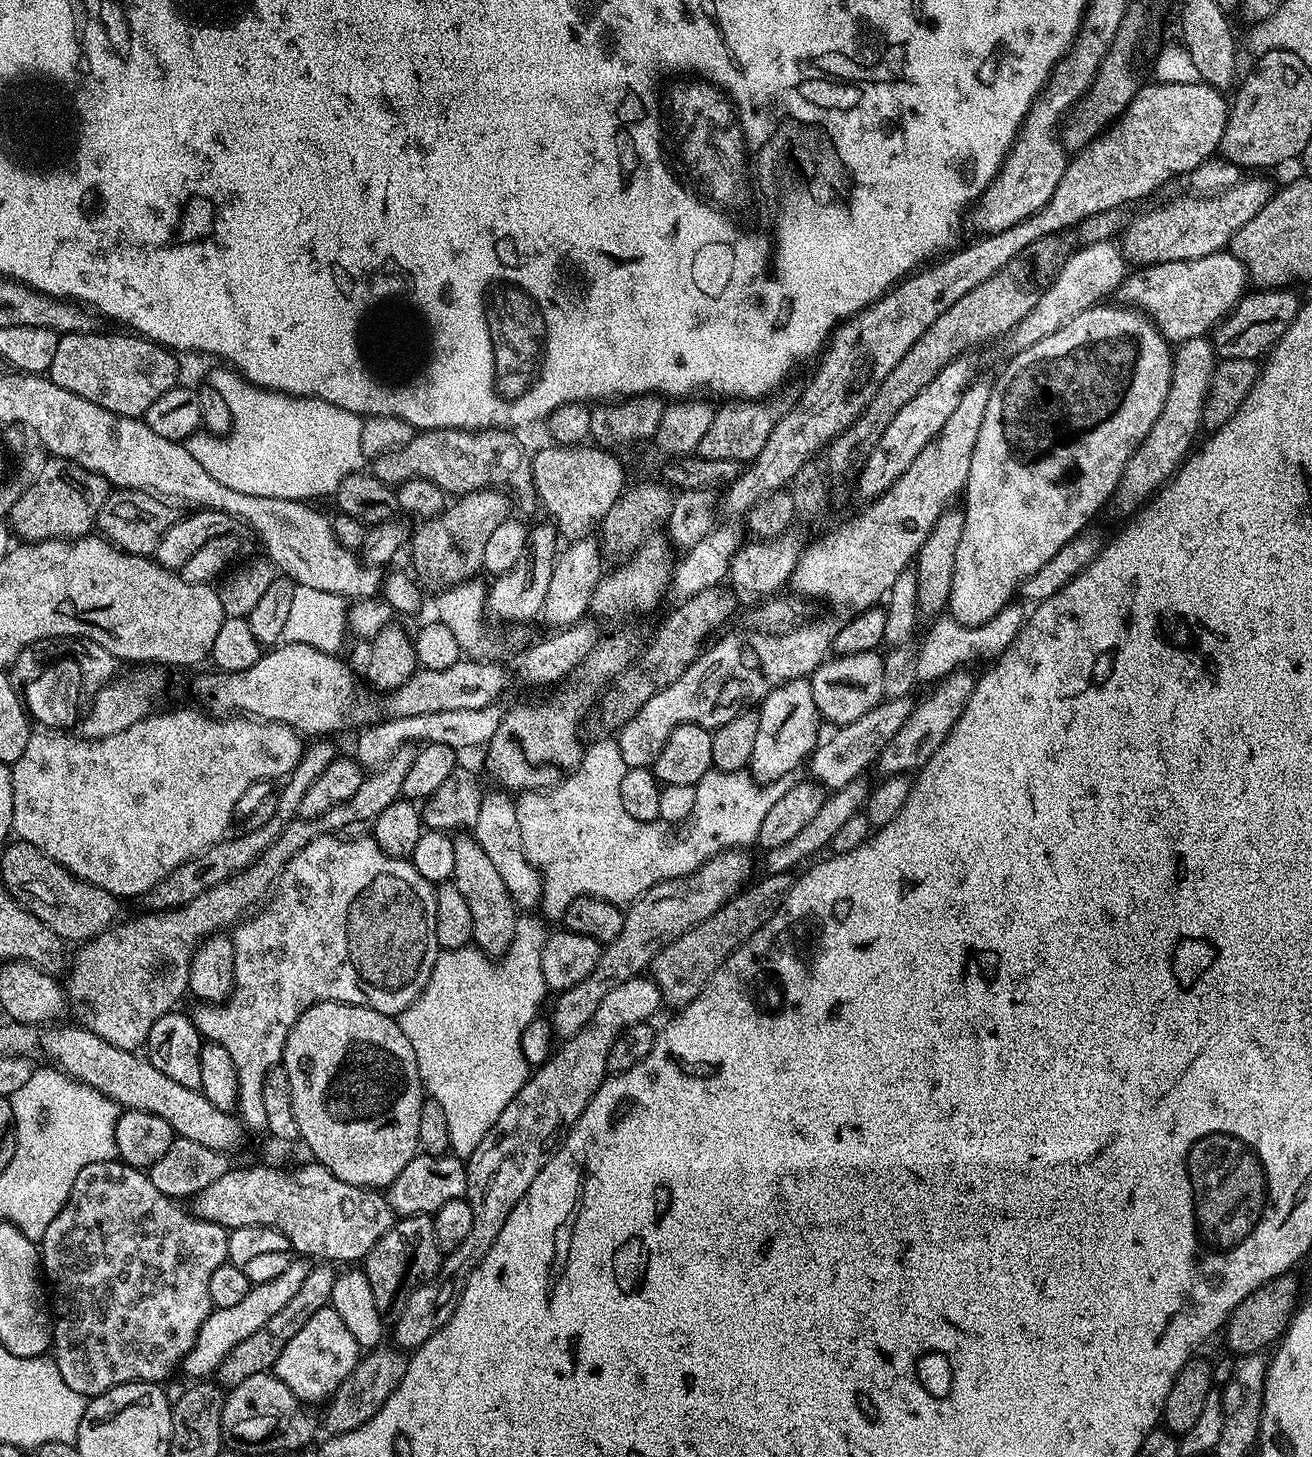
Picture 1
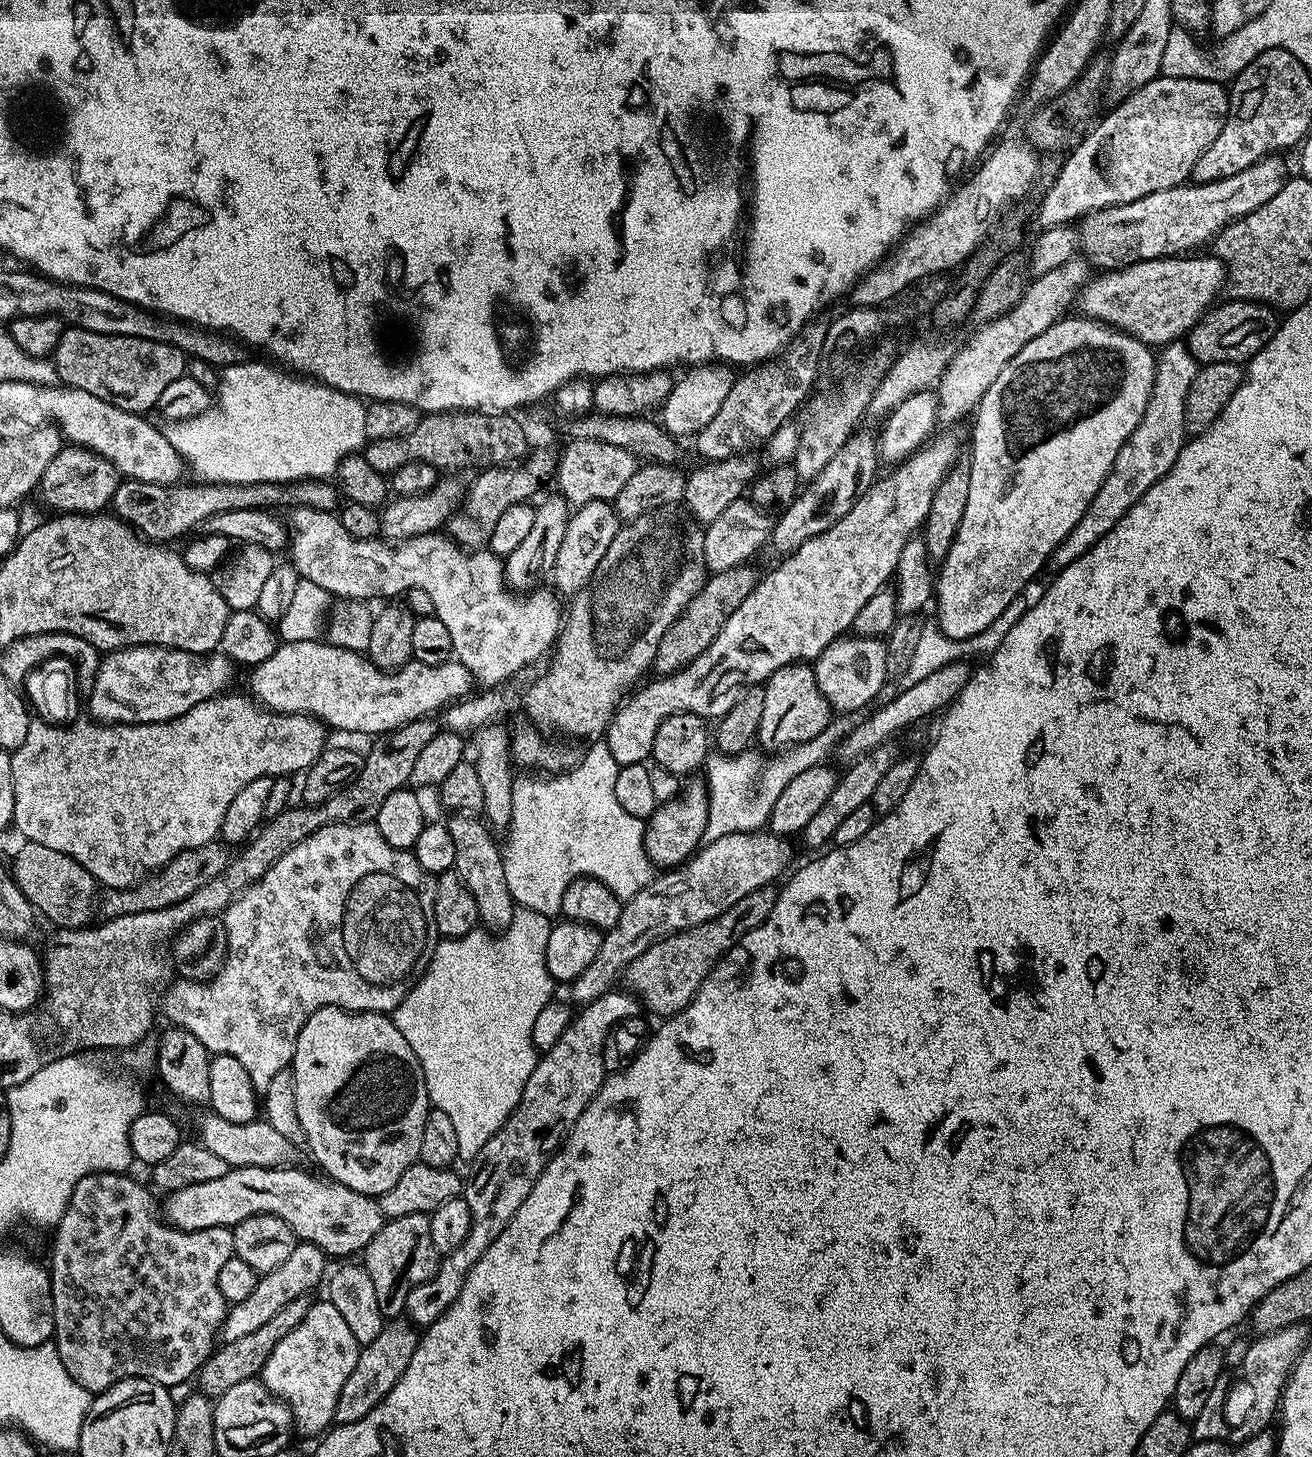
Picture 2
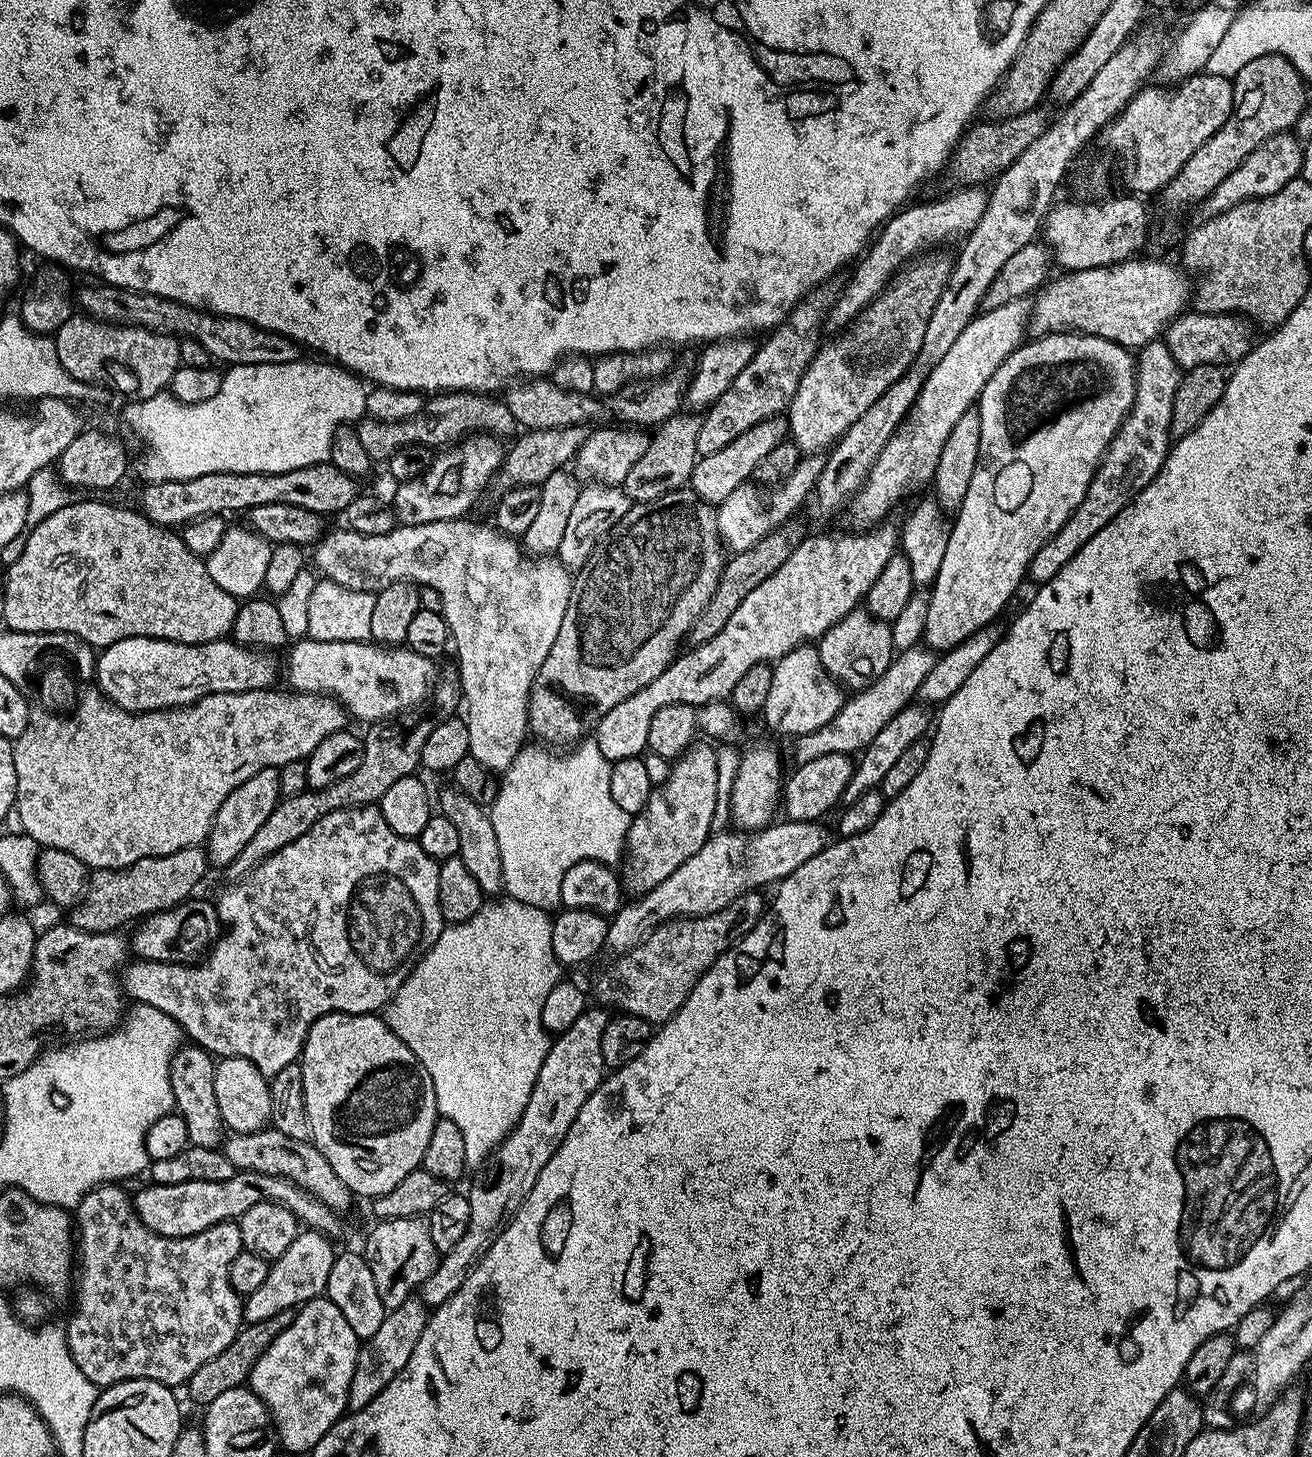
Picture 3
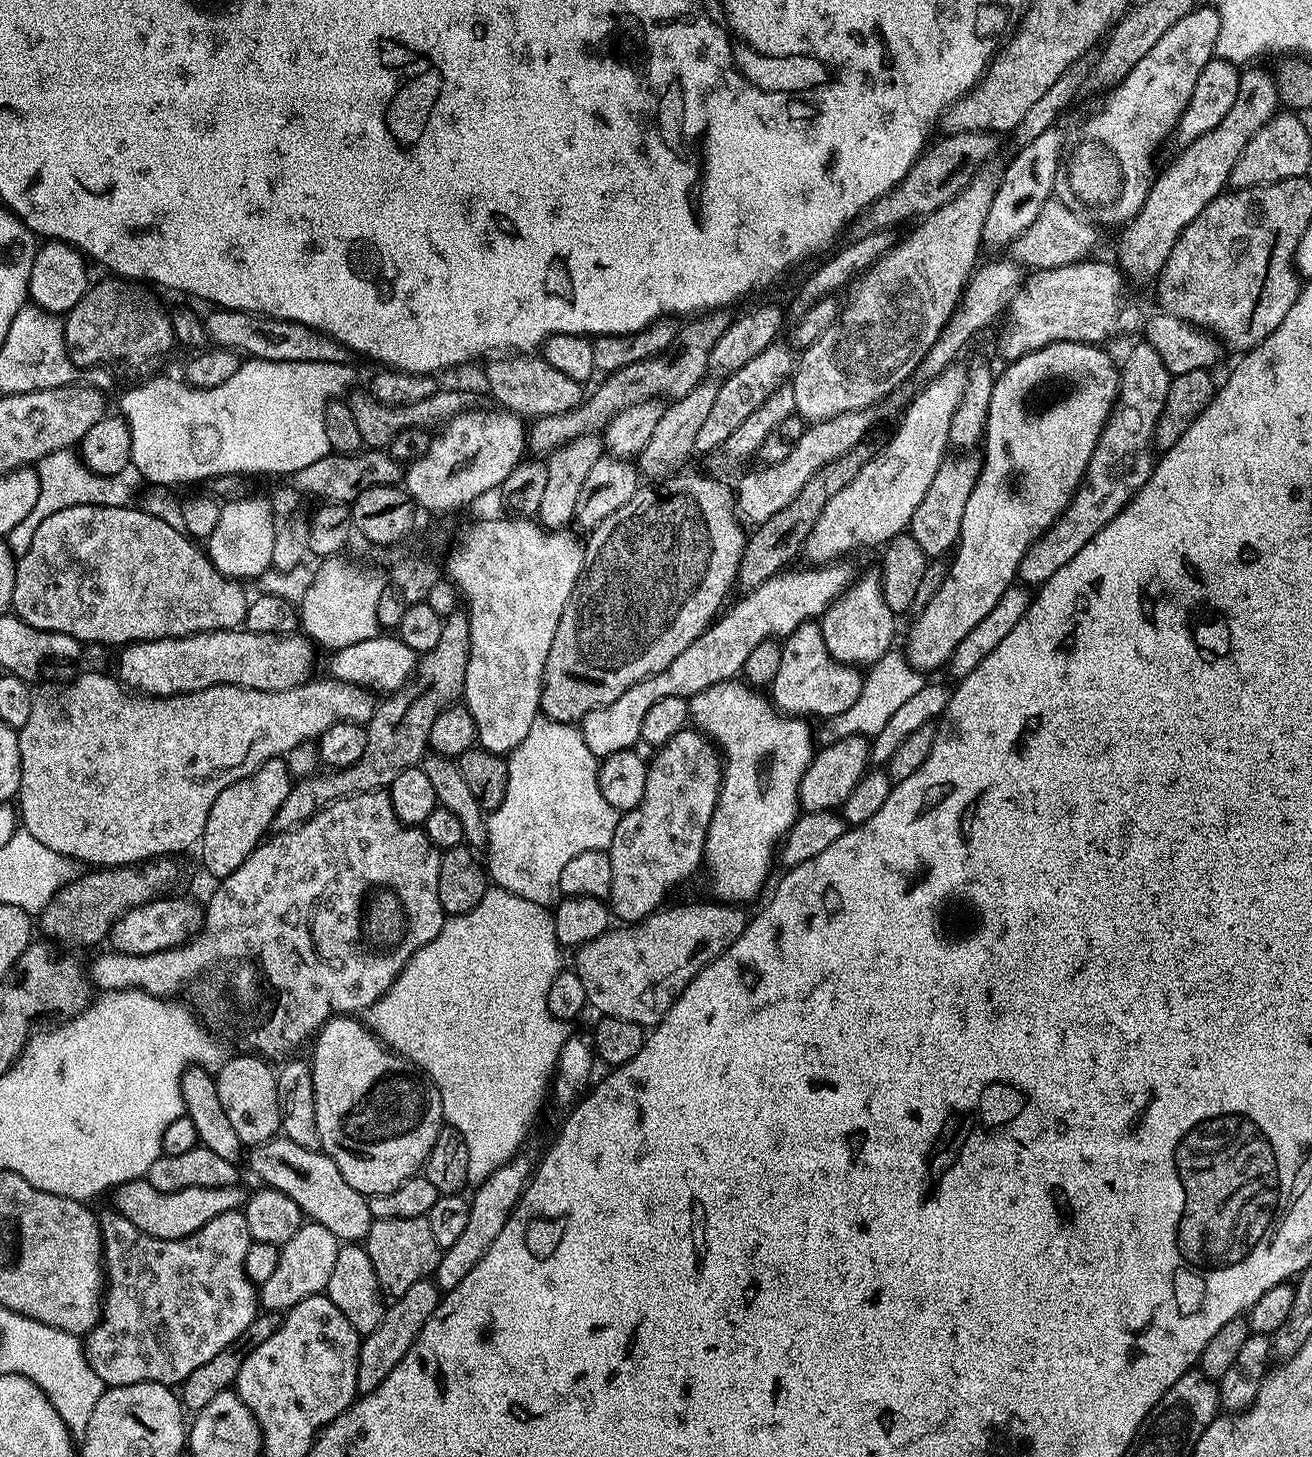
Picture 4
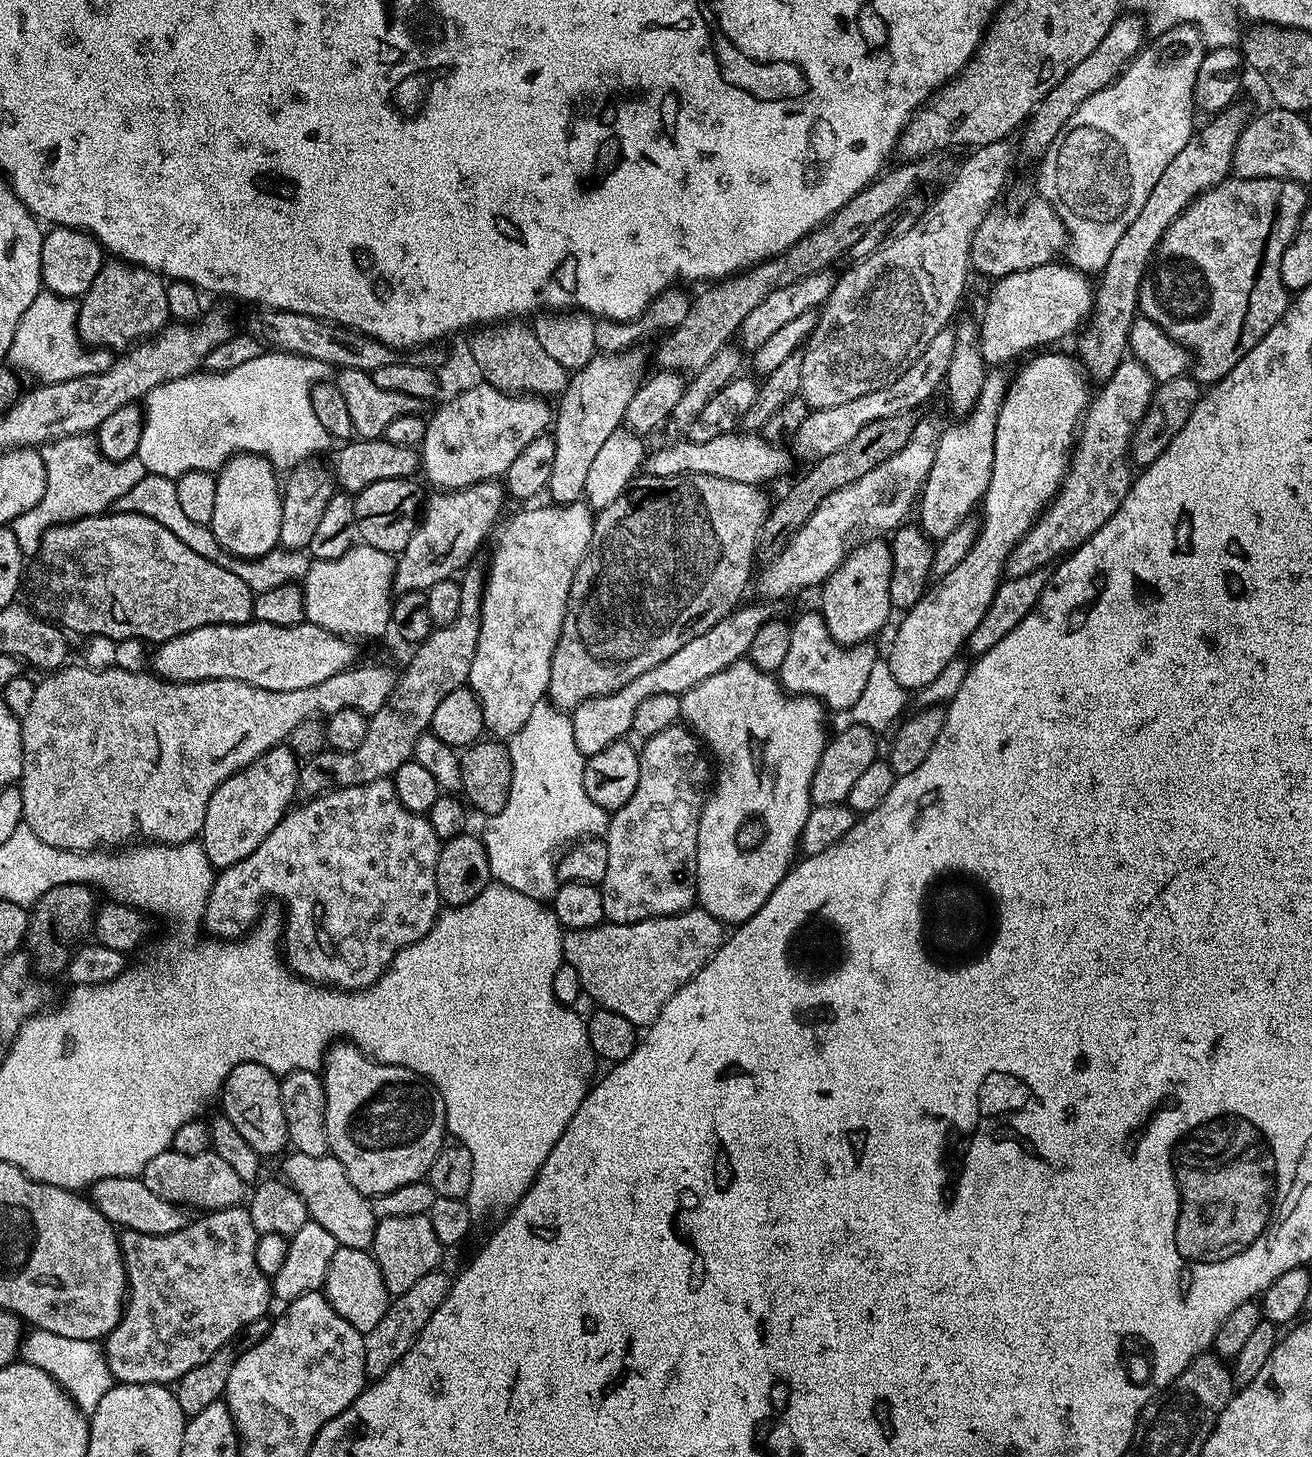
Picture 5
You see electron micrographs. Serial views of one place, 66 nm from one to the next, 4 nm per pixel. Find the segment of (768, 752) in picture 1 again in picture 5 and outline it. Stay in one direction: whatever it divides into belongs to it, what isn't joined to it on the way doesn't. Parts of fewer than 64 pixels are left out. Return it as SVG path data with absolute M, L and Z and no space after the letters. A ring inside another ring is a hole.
M819 611L804 612L791 621L790 650L782 661L778 679L785 692L794 696L812 696L825 709L850 707L861 697L869 681L870 670L878 660L875 643L865 642L845 646L834 642L826 630L826 622Z

